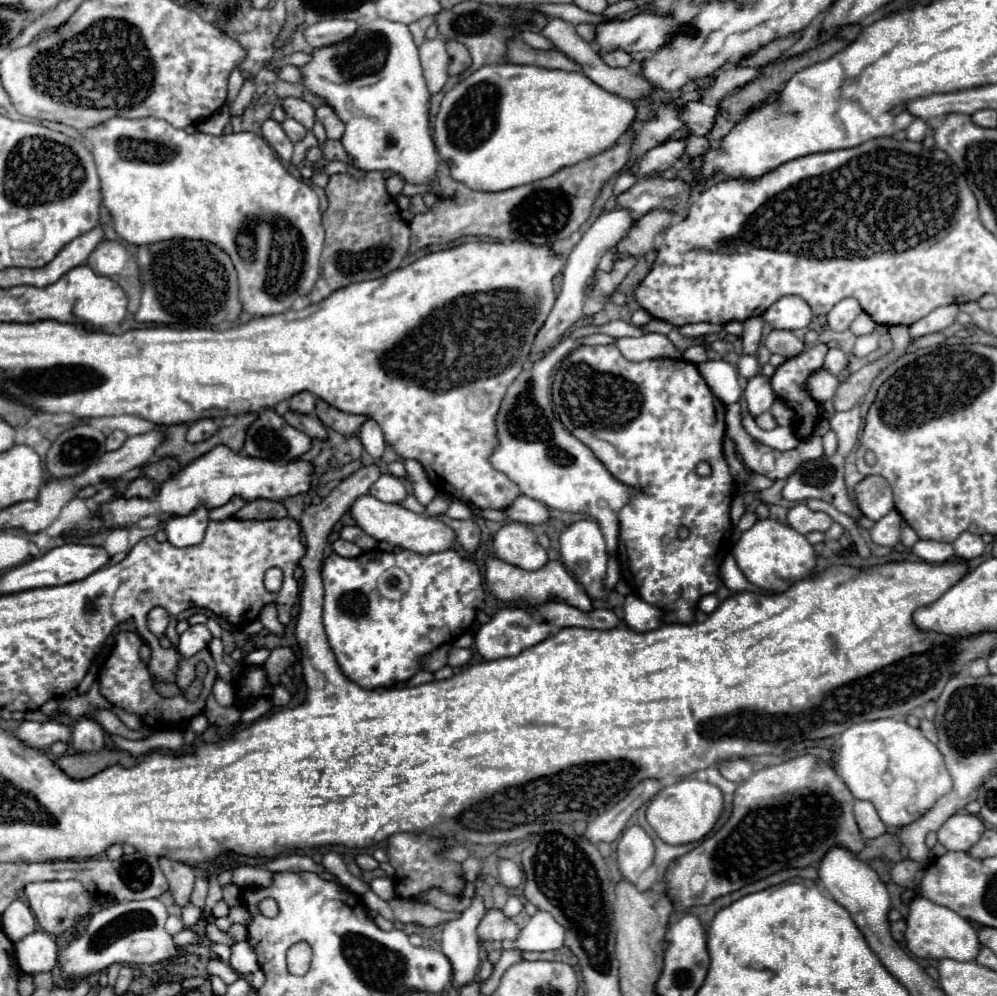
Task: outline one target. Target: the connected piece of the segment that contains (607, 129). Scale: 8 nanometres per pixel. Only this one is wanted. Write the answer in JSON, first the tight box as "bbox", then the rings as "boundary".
{"bbox":[435,63,637,191],"boundary":[[[497,63],[497,65],[485,65],[479,71],[475,71],[471,77],[459,81],[451,91],[445,93],[443,101],[441,101],[441,109],[435,117],[435,145],[441,153],[441,157],[445,161],[449,161],[451,165],[451,175],[453,179],[465,183],[469,189],[475,191],[505,191],[509,187],[519,187],[525,183],[533,183],[537,179],[545,179],[553,173],[557,173],[561,167],[569,167],[573,163],[581,163],[585,159],[591,159],[593,155],[599,155],[601,151],[607,151],[609,147],[613,147],[613,143],[617,143],[621,139],[621,135],[625,135],[633,121],[637,117],[637,107],[633,101],[629,99],[621,99],[619,95],[613,95],[605,89],[601,89],[597,83],[593,83],[587,75],[583,73],[567,73],[567,71],[559,71],[559,69],[543,69],[543,67],[535,67],[535,65],[515,65],[515,63]]]}

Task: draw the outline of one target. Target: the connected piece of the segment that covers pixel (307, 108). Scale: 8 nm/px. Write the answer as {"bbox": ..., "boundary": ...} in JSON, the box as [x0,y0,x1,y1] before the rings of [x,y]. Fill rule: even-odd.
{"bbox":[283,97,315,129],"boundary":[[[287,97],[283,101],[283,109],[285,109],[287,117],[293,117],[301,125],[305,125],[307,129],[313,127],[313,123],[315,123],[315,109],[307,101],[297,99],[297,97]]]}

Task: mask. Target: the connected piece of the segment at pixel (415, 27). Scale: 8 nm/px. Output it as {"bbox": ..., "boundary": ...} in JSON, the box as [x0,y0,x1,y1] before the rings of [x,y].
{"bbox":[409,17,433,47],"boundary":[[[425,17],[425,19],[419,19],[419,21],[415,21],[415,23],[409,25],[409,31],[411,31],[413,41],[417,43],[417,47],[421,47],[421,43],[425,41],[425,31],[427,31],[427,27],[431,23],[433,23],[433,17]]]}

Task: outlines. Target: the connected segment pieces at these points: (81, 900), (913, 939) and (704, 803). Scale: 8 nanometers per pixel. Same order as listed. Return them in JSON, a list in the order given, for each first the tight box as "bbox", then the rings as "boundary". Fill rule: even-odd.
[{"bbox":[25,881,95,935],"boundary":[[[41,881],[41,883],[29,883],[25,889],[25,897],[27,903],[31,905],[31,911],[37,917],[37,923],[41,925],[43,931],[51,933],[51,935],[61,935],[63,931],[69,931],[73,927],[77,927],[81,915],[85,917],[89,907],[95,905],[95,901],[91,901],[89,893],[83,889],[83,885],[79,881]]]},{"bbox":[905,897,979,961],"boundary":[[[915,897],[909,903],[907,913],[907,931],[905,931],[905,947],[919,959],[955,959],[955,961],[973,961],[979,953],[979,939],[973,925],[957,915],[955,911],[929,901],[927,897]]]},{"bbox":[647,779,723,845],"boundary":[[[683,779],[675,785],[661,789],[647,807],[647,821],[655,829],[655,833],[669,845],[683,845],[701,841],[723,813],[723,793],[717,785],[699,781],[699,779]]]}]

